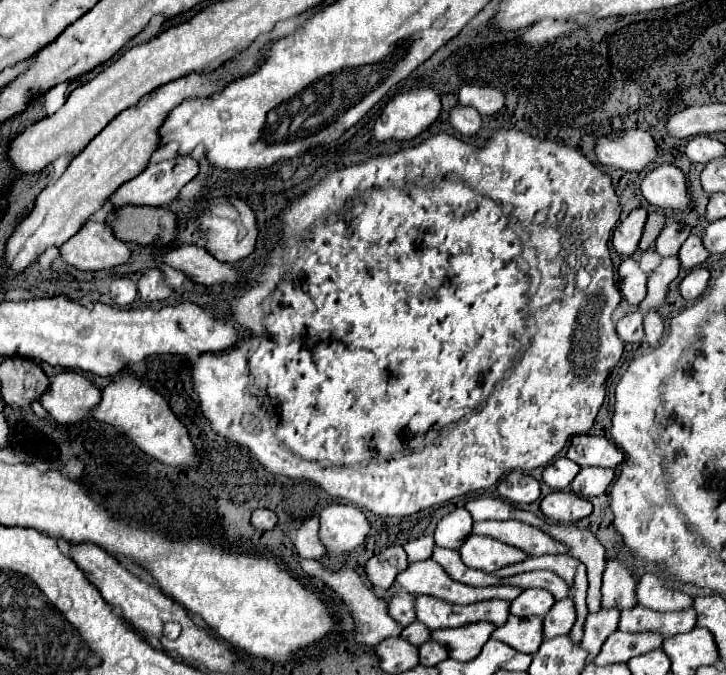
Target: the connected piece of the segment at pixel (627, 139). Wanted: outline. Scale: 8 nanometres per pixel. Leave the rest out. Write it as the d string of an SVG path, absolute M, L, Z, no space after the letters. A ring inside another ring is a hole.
M631 128L615 136L603 136L595 144L595 156L601 164L625 172L641 172L657 158L655 142L649 132Z

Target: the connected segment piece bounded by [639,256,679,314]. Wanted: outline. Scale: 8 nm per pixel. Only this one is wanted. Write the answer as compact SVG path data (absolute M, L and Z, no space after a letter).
M663 258L661 264L653 270L653 274L649 276L649 284L647 284L647 298L639 304L639 312L649 312L659 308L665 302L665 294L667 294L667 286L671 284L671 280L675 280L679 276L679 258Z

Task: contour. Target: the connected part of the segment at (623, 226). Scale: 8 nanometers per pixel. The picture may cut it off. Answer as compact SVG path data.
M635 208L635 210L631 210L629 216L627 216L625 220L621 220L619 226L615 228L611 242L613 242L615 250L617 250L623 258L627 258L627 256L631 256L631 254L637 252L639 238L641 238L645 220L647 220L647 208Z

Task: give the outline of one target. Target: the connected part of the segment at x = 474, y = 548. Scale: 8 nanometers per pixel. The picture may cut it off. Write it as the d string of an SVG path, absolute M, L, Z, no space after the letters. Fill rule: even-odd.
M469 534L469 538L459 548L459 554L461 554L461 560L469 568L477 568L483 572L495 572L501 566L521 562L527 556L519 548L507 546L489 536L475 536L475 534ZM513 554L515 554L515 558L513 558Z

